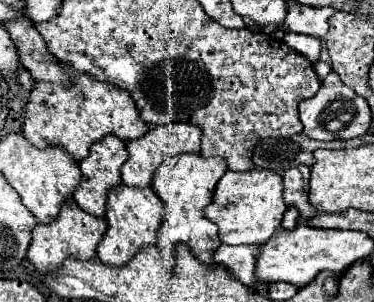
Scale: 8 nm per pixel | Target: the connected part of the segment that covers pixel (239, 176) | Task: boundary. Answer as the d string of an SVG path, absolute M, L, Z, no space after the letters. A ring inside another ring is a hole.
M254 168L250 172L230 172L228 170L216 186L212 204L204 208L204 216L218 226L222 244L264 244L280 228L280 222L286 210L288 206L284 204L284 198L282 198L282 178L272 170Z

